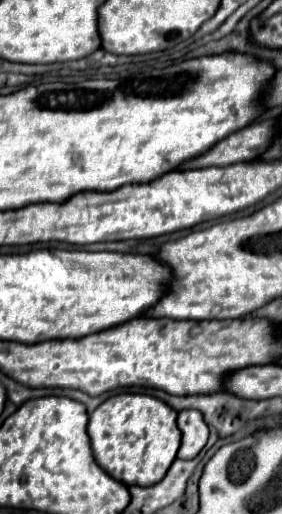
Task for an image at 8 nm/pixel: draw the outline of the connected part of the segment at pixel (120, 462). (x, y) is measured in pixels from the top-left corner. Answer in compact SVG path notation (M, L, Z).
M120 393L108 397L90 415L88 423L88 435L98 465L124 485L158 483L176 459L176 451L180 447L176 417L178 413L172 411L172 407L150 395Z

